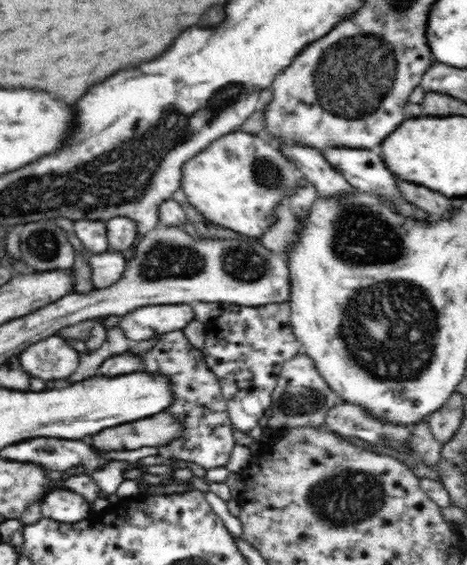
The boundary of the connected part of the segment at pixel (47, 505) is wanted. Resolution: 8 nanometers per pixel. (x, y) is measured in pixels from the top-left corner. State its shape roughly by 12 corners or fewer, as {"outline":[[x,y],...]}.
{"outline":[[54,486],[40,501],[43,517],[77,523],[90,512],[81,494]]}

